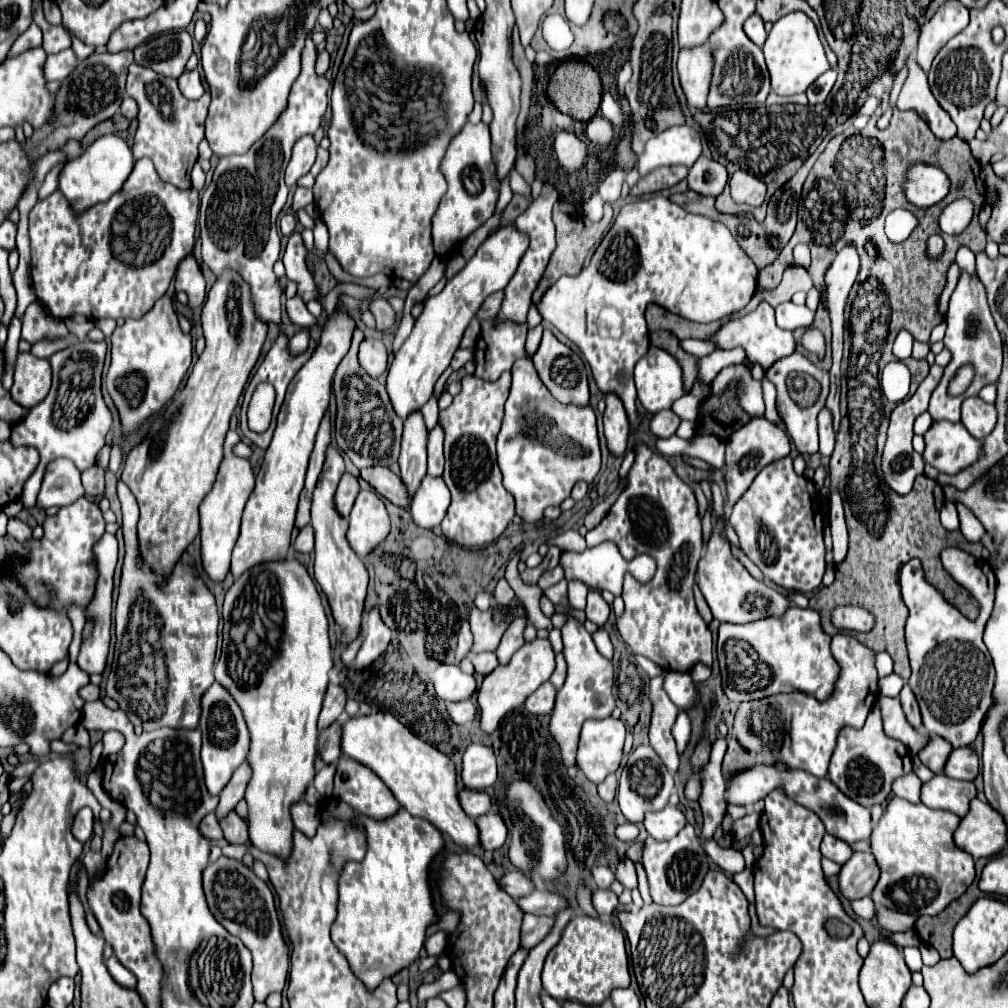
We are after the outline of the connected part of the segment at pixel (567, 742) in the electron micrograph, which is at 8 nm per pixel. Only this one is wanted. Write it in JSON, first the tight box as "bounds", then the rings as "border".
{"bounds":[549,614,615,766],"border":[[[565,614],[565,618],[567,618],[567,622],[563,624],[561,632],[563,632],[563,644],[565,644],[563,654],[567,660],[567,680],[565,680],[563,688],[557,692],[549,730],[551,730],[551,736],[561,746],[563,762],[567,762],[567,766],[571,766],[571,764],[575,764],[575,752],[577,752],[581,724],[587,718],[607,718],[607,716],[611,716],[611,712],[615,708],[615,698],[613,698],[615,672],[613,672],[611,662],[597,652],[593,638],[585,630],[585,626],[571,614]]]}

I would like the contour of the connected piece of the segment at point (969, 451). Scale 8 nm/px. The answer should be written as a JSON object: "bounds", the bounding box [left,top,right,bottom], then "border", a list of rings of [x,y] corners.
{"bounds":[923,422,983,476],"border":[[[937,422],[925,434],[925,454],[923,458],[947,476],[973,466],[983,456],[983,442],[973,438],[963,424]]]}

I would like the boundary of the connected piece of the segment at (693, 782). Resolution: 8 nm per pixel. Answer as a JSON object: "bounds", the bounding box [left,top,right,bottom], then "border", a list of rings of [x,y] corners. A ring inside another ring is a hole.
{"bounds":[685,776,701,800],"border":[[[693,776],[693,778],[689,778],[687,784],[685,784],[685,798],[687,798],[687,800],[697,800],[699,794],[701,794],[701,782],[699,782],[697,776]]]}

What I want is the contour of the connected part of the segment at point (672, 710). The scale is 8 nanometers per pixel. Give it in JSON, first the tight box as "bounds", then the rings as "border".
{"bounds":[649,670,679,772],"border":[[[663,670],[661,675],[651,678],[649,682],[649,697],[653,700],[653,718],[649,728],[649,742],[653,750],[663,758],[663,764],[675,772],[679,766],[679,752],[675,738],[671,734],[671,728],[677,720],[679,708],[669,700],[667,692],[663,689],[664,676],[667,673]]]}

